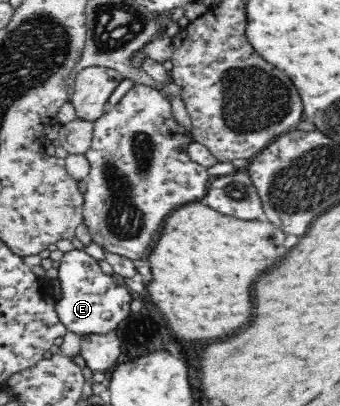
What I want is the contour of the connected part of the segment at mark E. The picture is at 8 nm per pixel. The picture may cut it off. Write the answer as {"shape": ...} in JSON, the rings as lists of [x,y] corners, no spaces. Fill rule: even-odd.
{"shape":[[[73,249],[65,253],[58,269],[61,298],[56,301],[57,315],[68,331],[81,336],[108,334],[129,316],[129,304],[133,300],[130,288],[115,283],[111,275],[102,271],[98,261],[84,251]]]}

